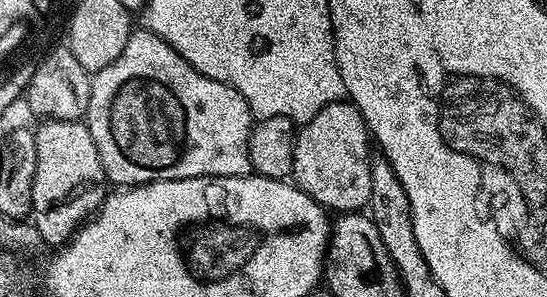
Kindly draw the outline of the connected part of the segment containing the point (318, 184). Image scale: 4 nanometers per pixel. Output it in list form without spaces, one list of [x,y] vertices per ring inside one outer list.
[[[349,99],[329,103],[329,107],[321,107],[317,115],[313,115],[308,121],[298,126],[295,135],[295,147],[293,149],[293,171],[291,177],[294,184],[304,189],[317,204],[336,214],[353,213],[363,211],[371,204],[371,192],[373,191],[373,175],[371,163],[373,149],[369,144],[367,124],[361,115],[361,111]]]

